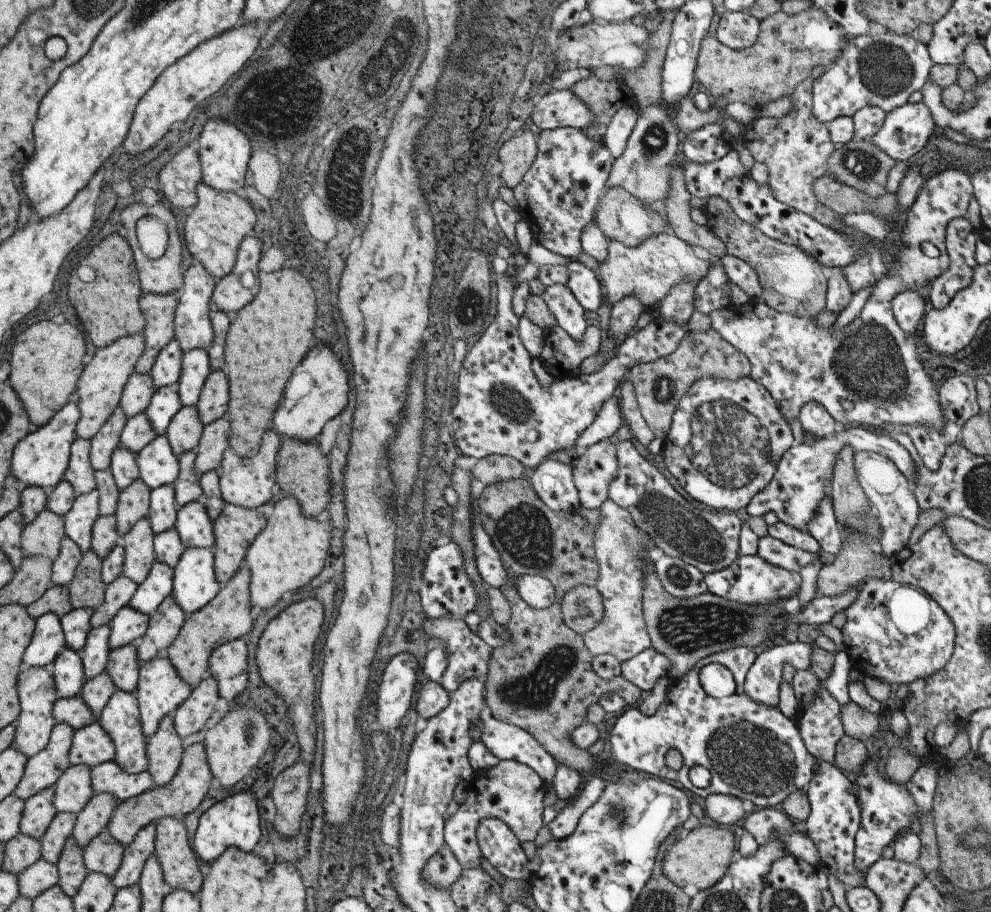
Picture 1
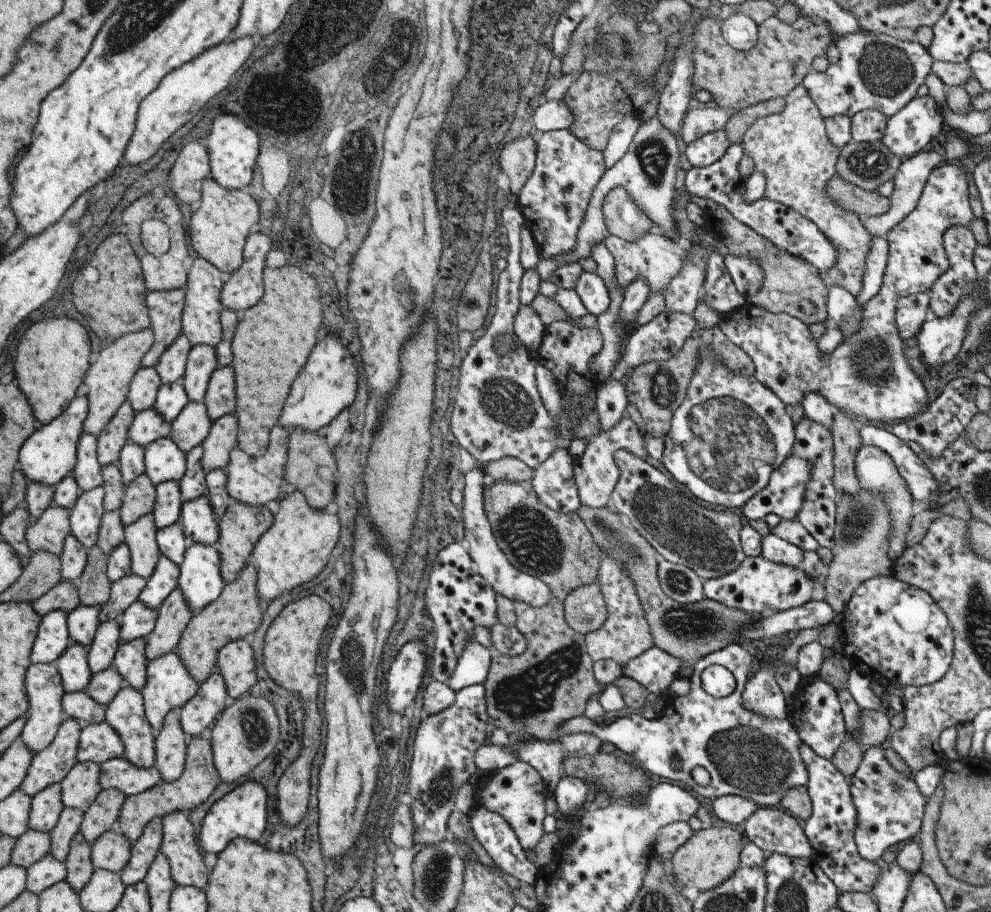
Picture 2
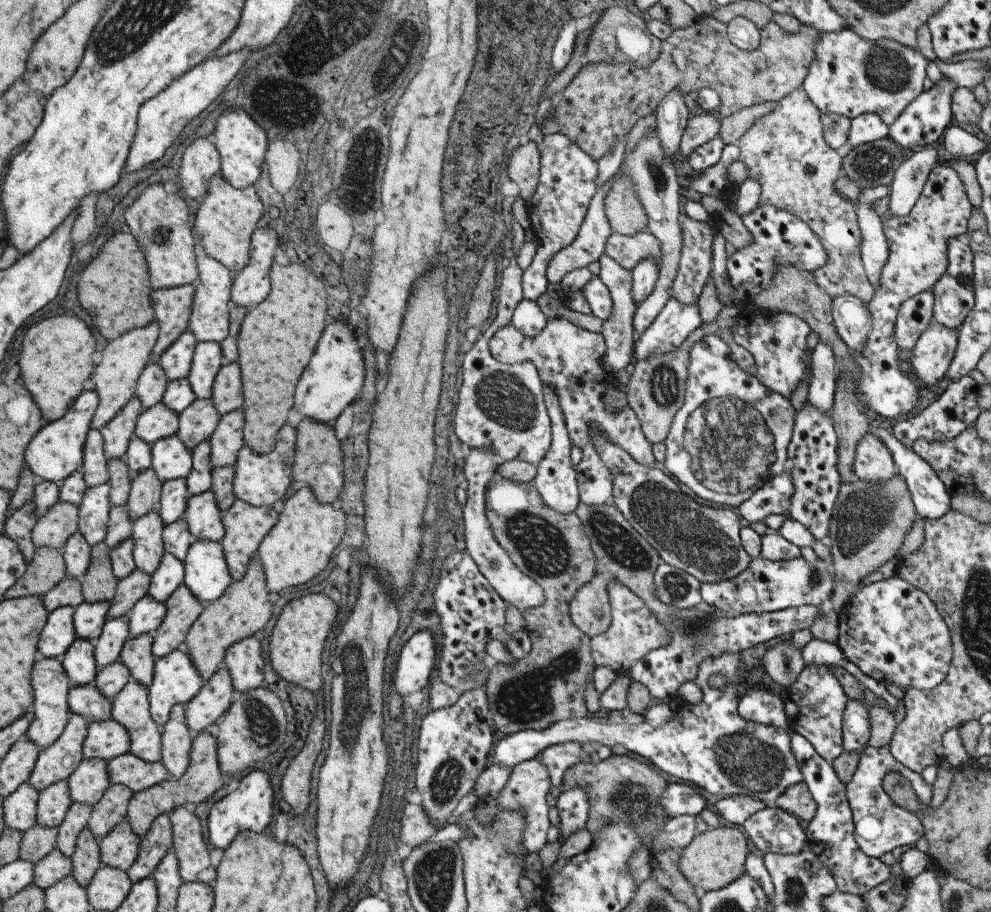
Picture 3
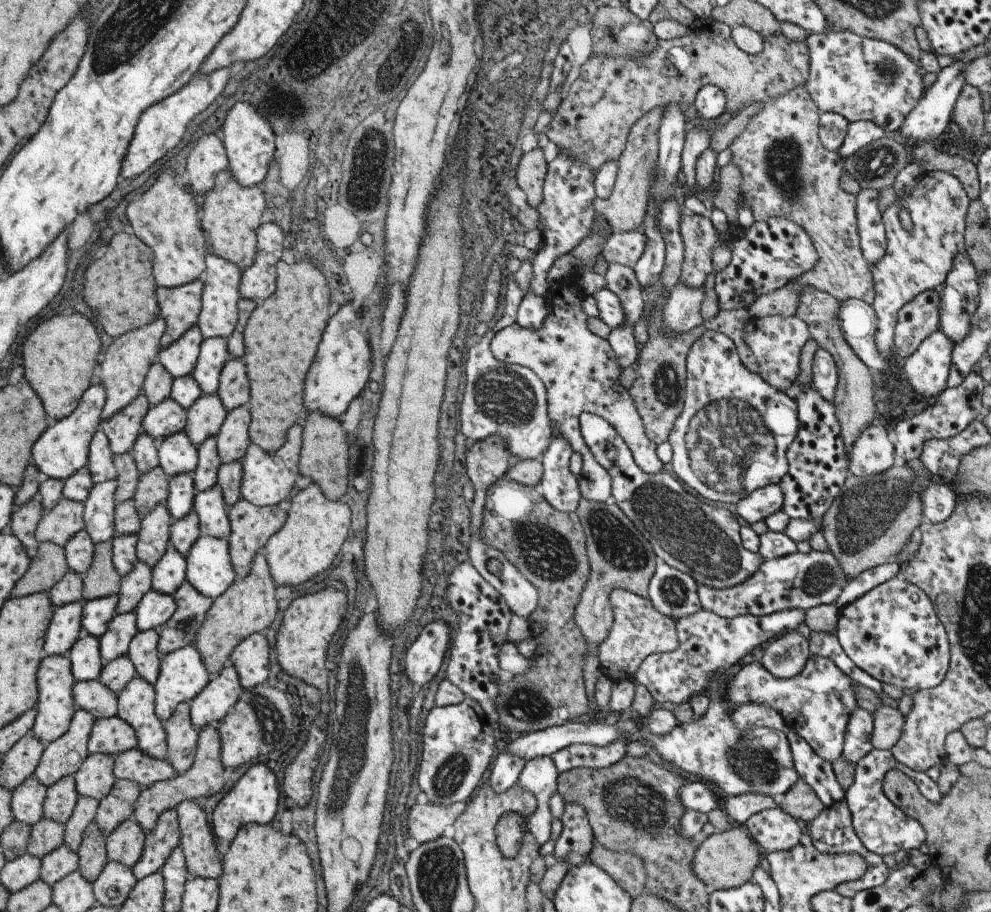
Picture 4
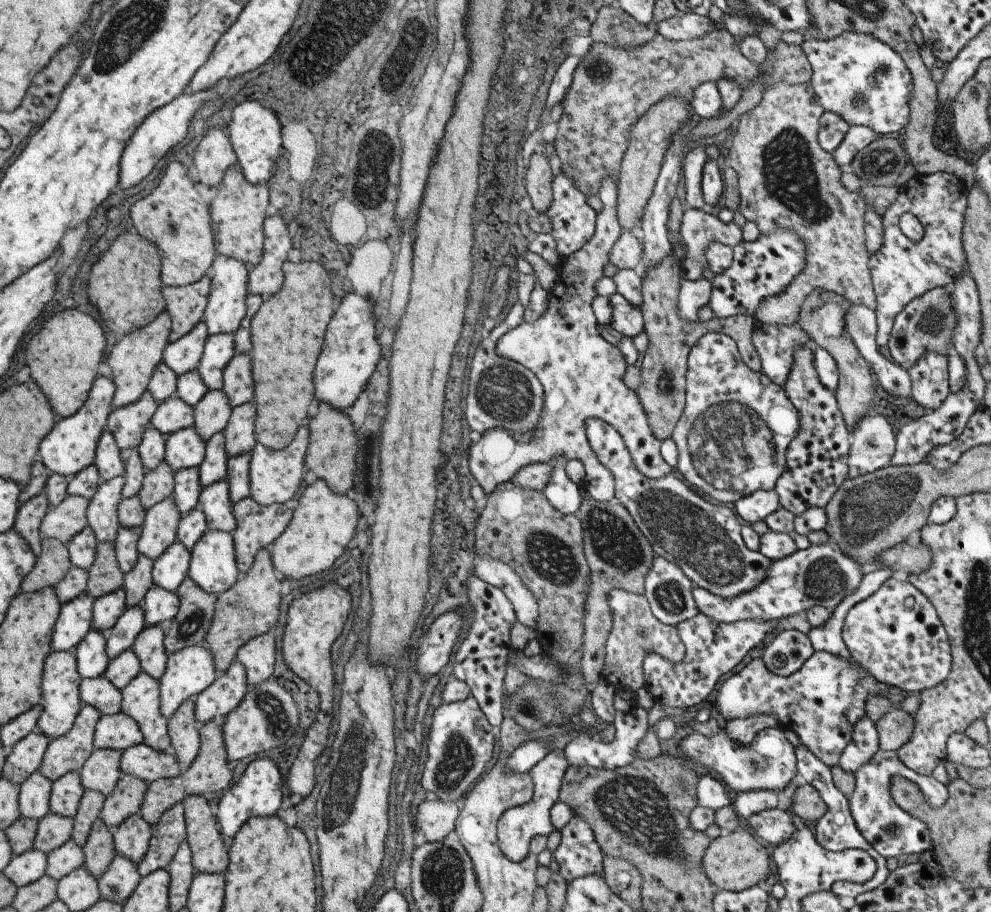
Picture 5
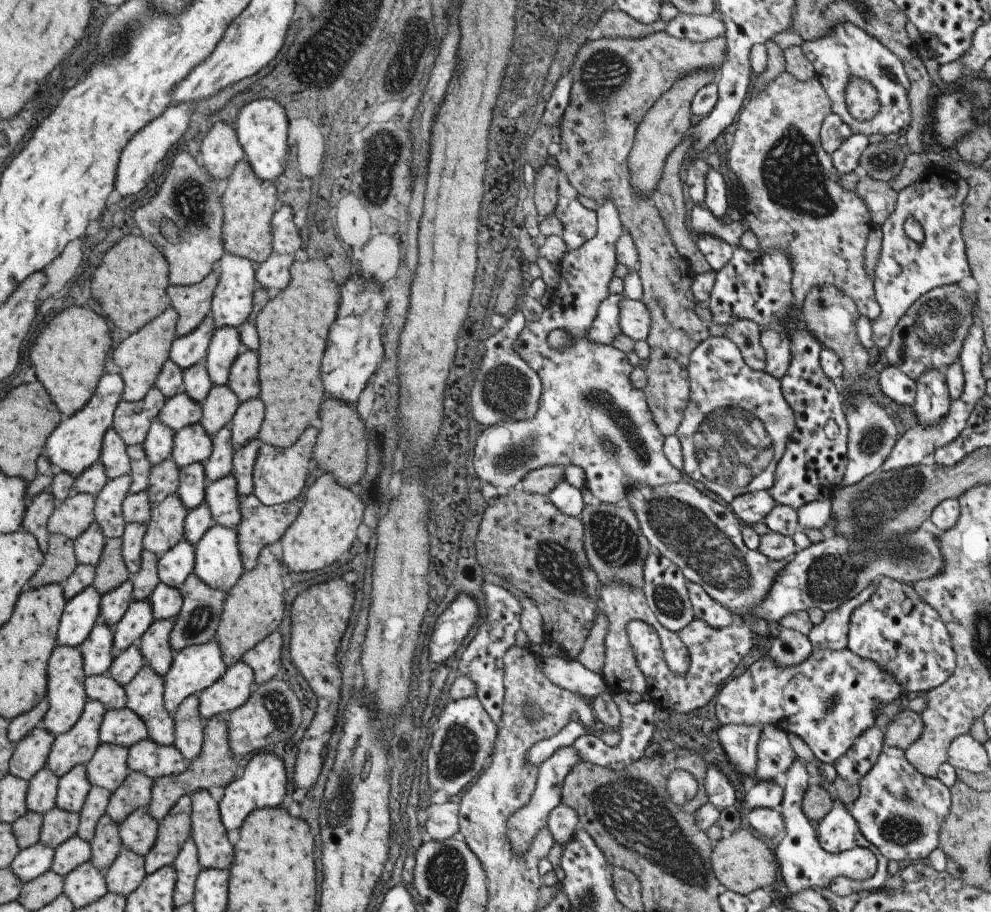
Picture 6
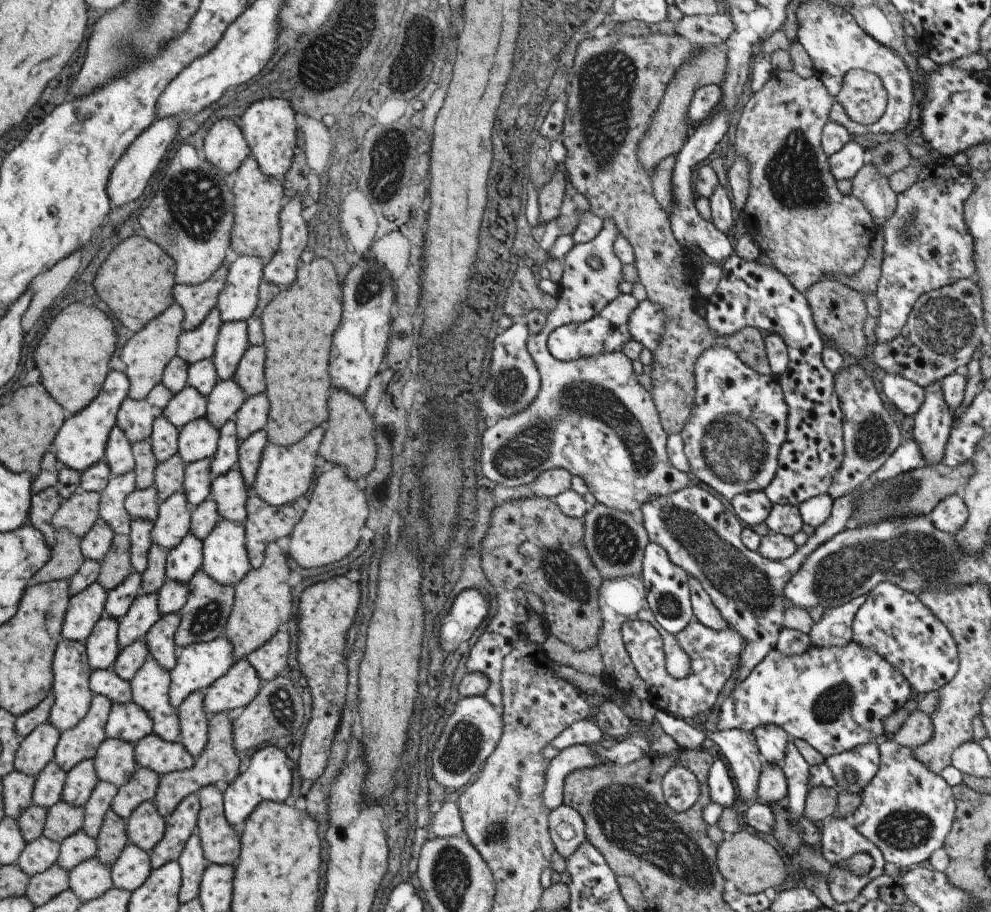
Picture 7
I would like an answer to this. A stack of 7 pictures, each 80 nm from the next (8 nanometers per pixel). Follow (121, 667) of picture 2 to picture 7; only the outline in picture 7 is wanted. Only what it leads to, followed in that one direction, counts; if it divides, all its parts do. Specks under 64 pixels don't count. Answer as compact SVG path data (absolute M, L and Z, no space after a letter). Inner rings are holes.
M165 614L147 630L144 637L148 656L167 672L176 664L178 648L173 642L173 634L179 624L179 614Z

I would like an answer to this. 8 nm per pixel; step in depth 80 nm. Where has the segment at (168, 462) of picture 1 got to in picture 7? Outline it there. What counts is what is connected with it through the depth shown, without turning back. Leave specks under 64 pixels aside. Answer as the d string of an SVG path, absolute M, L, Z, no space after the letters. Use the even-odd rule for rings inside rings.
M204 417L193 420L178 430L176 454L184 465L202 460L203 458L210 460L217 449L217 438L219 438L218 430L215 430L213 426L209 426Z

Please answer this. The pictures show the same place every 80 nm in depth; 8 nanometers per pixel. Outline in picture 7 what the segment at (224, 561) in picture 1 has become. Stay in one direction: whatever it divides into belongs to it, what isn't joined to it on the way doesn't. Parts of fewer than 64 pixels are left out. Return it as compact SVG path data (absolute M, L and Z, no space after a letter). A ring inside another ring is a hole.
M253 492L249 494L245 500L246 516L242 526L245 534L245 554L251 569L259 568L267 544L288 536L303 512L296 503L275 507L265 504Z

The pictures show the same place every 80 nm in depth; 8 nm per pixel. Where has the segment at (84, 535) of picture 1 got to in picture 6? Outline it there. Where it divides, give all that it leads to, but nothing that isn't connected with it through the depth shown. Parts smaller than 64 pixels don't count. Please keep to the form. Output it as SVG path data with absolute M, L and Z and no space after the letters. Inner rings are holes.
M129 474L108 479L93 500L93 522L99 526L103 538L120 538L123 534L121 502L131 483Z

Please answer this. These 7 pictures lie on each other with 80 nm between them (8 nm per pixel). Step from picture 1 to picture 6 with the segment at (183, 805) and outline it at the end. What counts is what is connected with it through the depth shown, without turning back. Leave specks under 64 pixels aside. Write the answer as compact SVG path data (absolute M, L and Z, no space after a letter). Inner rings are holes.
M213 716L211 719L206 720L203 726L203 737L199 755L189 762L188 768L177 775L153 779L150 801L145 810L148 812L148 816L151 816L157 823L167 815L167 812L169 812L181 796L190 795L195 791L211 788L211 786L226 787L232 782L237 766L233 763L233 755L227 744L226 723Z

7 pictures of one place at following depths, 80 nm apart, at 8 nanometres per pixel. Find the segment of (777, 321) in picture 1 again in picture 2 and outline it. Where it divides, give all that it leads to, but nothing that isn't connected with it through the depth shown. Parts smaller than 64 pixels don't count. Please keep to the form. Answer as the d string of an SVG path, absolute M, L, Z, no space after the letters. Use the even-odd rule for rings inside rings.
M946 165L935 167L931 169L925 184L923 185L922 191L920 192L917 204L915 208L903 220L900 220L895 226L892 226L885 234L885 240L888 244L888 255L886 256L886 265L882 274L882 283L875 296L872 296L865 304L862 306L862 319L859 326L859 330L853 333L851 336L843 337L841 342L832 350L832 353L827 357L823 357L816 345L816 340L811 338L808 325L803 324L799 319L792 317L791 315L785 313L767 313L766 310L757 308L750 303L745 302L738 309L732 310L730 313L721 316L721 319L717 322L717 325L723 334L735 345L741 348L754 364L754 377L755 380L759 381L759 384L763 384L765 388L768 388L781 402L787 406L789 409L791 405L802 402L802 398L811 391L822 394L828 403L833 406L833 409L837 408L840 411L845 411L846 415L855 415L855 420L859 422L860 420L867 420L867 424L899 424L899 420L905 420L905 418L916 417L915 414L923 408L926 404L927 394L925 393L925 388L921 381L911 371L911 368L906 364L906 358L903 356L903 342L899 338L897 327L894 321L895 305L899 297L904 297L907 295L916 295L919 292L927 292L930 286L946 271L948 267L948 260L946 257L946 252L943 246L943 233L947 232L949 227L967 227L972 221L972 210L969 209L969 203L967 203L967 179L964 175L963 170L956 165Z

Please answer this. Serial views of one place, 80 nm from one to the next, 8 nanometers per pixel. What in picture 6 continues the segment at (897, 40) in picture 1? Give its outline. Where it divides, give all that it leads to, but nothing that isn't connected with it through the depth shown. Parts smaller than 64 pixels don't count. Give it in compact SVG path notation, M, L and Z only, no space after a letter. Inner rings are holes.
M837 22L835 28L827 36L821 36L817 40L801 42L801 52L813 66L814 77L817 78L827 100L832 114L839 116L839 119L847 124L852 134L885 135L895 134L899 130L907 130L910 124L910 106L907 100L909 82L904 72L902 62L897 56L889 52L877 40L870 38L865 32L853 26L853 24L843 24ZM849 78L861 78L867 80L875 92L877 92L877 102L879 110L873 118L860 122L854 120L847 112L843 101L843 90L849 82Z

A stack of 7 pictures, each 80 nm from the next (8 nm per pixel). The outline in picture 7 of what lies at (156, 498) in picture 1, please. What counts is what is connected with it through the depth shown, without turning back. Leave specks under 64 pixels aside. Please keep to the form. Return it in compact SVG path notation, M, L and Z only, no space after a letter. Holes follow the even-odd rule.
M203 458L184 466L182 492L191 508L209 498L209 486L212 482L209 462L209 459Z

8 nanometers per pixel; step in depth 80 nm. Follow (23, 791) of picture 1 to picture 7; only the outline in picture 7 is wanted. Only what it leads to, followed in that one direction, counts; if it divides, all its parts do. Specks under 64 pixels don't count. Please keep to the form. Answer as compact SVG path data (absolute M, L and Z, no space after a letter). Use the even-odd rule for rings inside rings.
M94 695L87 714L74 728L61 731L53 752L53 762L67 773L79 762L95 757L99 744L105 739L103 726L111 702L105 696Z

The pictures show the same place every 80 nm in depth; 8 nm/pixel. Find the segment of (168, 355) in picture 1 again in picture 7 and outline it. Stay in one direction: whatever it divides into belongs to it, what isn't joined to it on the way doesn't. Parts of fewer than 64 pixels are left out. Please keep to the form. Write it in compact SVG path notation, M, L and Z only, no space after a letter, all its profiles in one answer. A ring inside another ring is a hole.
M213 307L197 328L187 332L182 331L179 334L175 356L181 358L188 366L210 358L221 324L219 312Z

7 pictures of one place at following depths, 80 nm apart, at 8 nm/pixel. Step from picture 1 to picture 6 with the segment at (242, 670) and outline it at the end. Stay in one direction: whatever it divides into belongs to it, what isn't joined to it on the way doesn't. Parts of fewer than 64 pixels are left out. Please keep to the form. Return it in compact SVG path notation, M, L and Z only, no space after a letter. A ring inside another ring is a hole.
M279 630L259 640L253 648L243 652L240 659L251 668L253 682L263 684L279 675L281 667L281 636Z

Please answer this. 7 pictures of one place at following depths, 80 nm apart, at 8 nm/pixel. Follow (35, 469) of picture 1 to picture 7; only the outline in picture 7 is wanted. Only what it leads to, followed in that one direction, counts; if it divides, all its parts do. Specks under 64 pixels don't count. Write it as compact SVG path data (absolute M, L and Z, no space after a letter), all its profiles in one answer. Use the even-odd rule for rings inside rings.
M110 370L105 376L99 394L75 415L67 415L50 445L53 456L60 466L81 474L93 464L102 461L107 436L111 428L115 427L115 416L122 401L127 398L127 390L129 390L129 380L125 374Z

